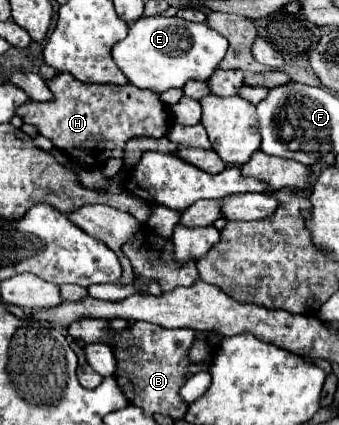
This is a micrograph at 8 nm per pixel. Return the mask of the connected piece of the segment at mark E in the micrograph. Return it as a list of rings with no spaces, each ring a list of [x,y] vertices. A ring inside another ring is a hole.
[[[140,17],[130,25],[128,37],[114,45],[112,57],[128,81],[140,89],[164,93],[172,87],[184,87],[186,81],[208,81],[226,55],[228,41],[206,23],[188,23],[180,17]]]

